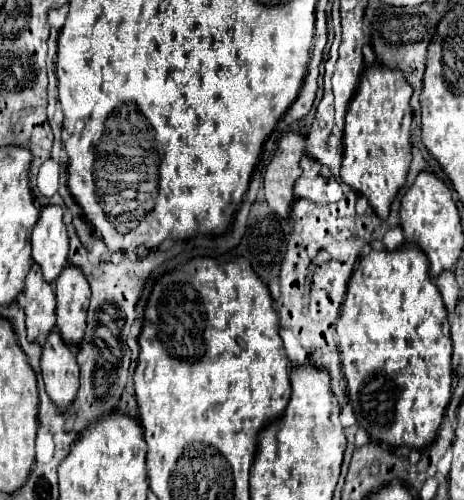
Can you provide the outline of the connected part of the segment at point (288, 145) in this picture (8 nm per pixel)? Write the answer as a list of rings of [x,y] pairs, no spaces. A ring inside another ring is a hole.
[[[285,134],[279,140],[277,152],[269,162],[263,178],[265,200],[279,216],[289,216],[293,204],[293,184],[301,176],[299,160],[305,152],[305,136],[301,134]]]

